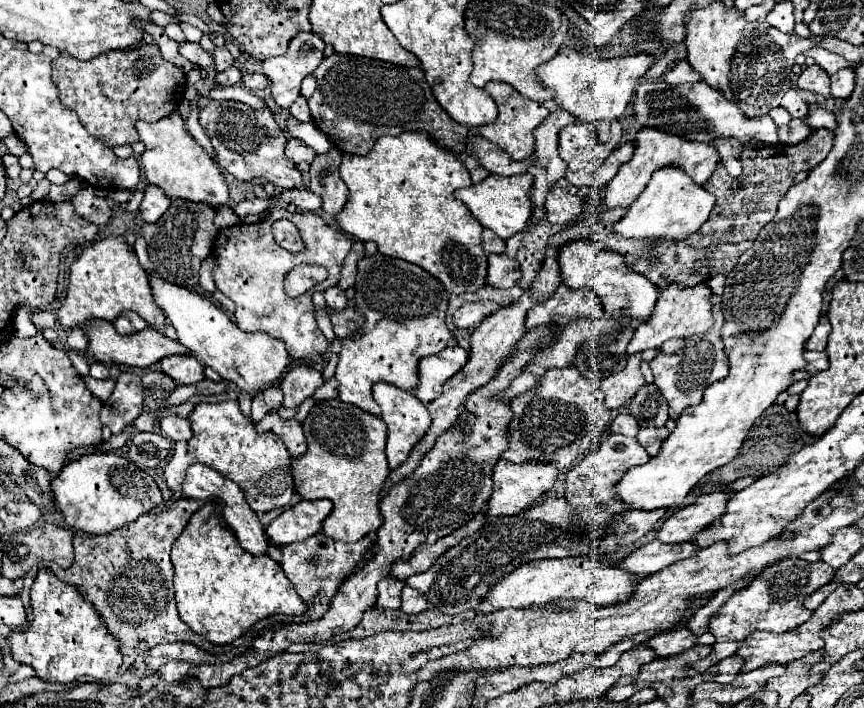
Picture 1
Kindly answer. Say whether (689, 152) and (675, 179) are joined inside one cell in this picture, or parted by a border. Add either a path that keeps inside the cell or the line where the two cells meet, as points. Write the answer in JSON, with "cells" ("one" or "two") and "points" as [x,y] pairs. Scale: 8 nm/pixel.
{"cells":"two","points":[[628,208],[645,190],[652,174],[657,169],[667,165],[678,165],[682,170],[685,170],[685,173],[691,176],[691,179],[704,186]]}

